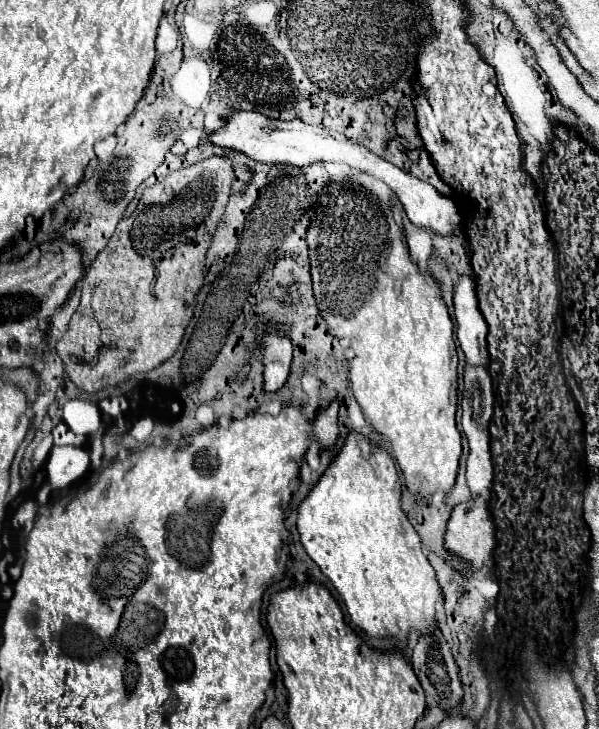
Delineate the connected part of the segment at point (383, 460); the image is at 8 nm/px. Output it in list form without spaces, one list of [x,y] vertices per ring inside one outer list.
[[[349,433],[341,451],[301,501],[297,531],[309,557],[321,567],[323,575],[329,577],[345,601],[355,627],[371,637],[389,635],[397,639],[397,643],[407,643],[411,629],[431,633],[431,627],[439,621],[435,603],[443,591],[435,579],[435,571],[427,561],[427,555],[423,553],[415,527],[401,509],[401,479],[393,457],[385,449],[377,447],[361,433]]]

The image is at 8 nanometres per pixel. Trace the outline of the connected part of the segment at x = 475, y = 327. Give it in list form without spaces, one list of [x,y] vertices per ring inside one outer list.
[[[457,275],[455,281],[455,319],[457,319],[457,339],[467,357],[467,363],[489,363],[487,355],[487,323],[477,307],[477,295],[473,279],[467,275]]]

